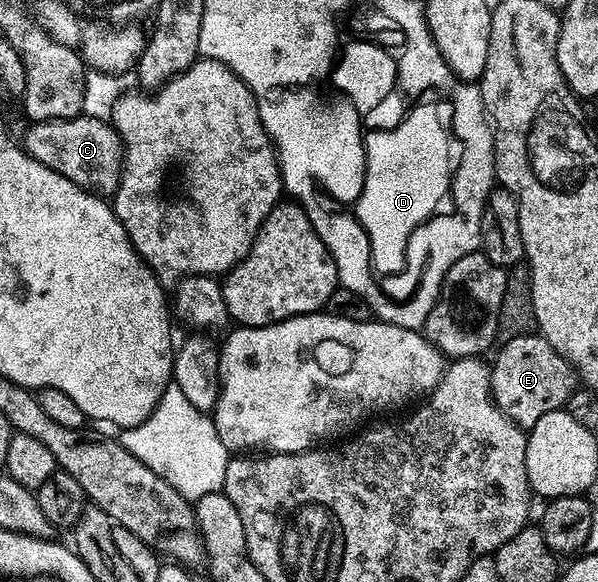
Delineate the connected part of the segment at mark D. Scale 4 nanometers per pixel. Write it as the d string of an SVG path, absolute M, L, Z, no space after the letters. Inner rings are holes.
M419 110L401 127L391 130L376 128L367 134L370 137L369 177L359 193L356 214L361 216L363 231L367 233L371 245L371 264L374 273L379 276L399 274L407 266L407 241L410 240L411 233L415 229L416 233L440 209L441 203L446 199L449 188L446 181L446 145L439 124L432 118L429 110Z

